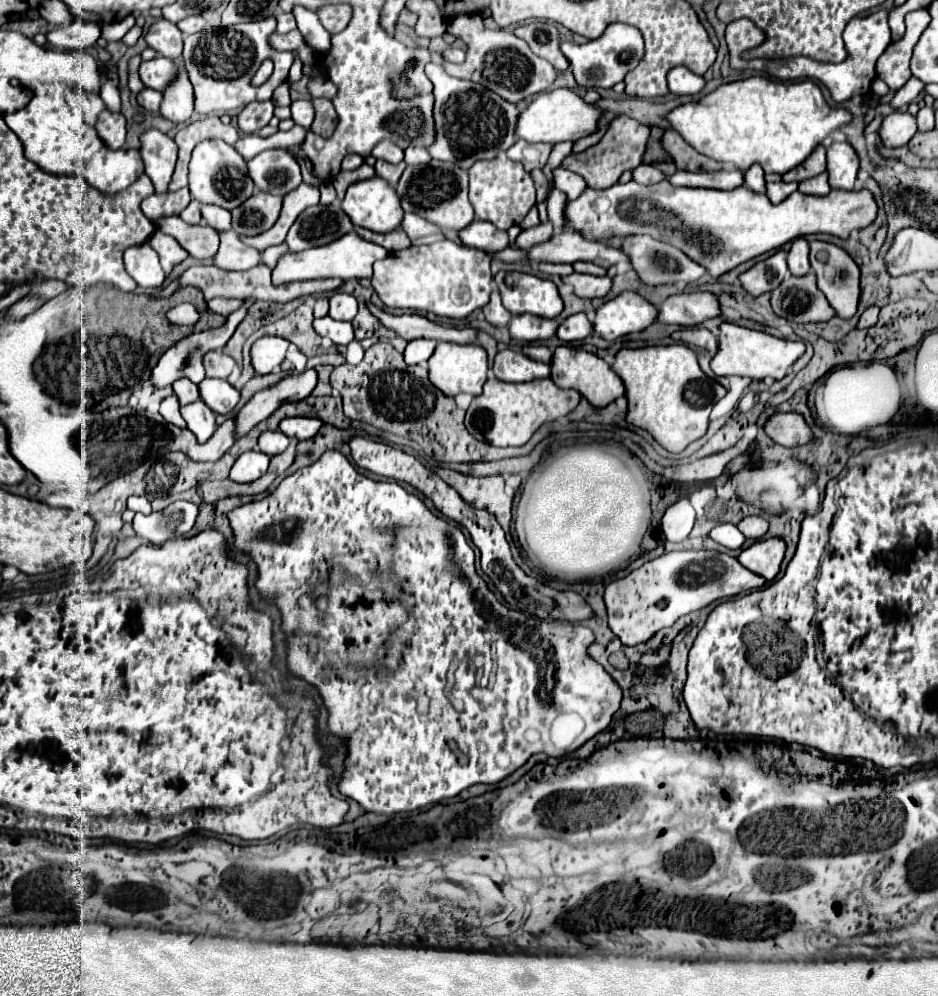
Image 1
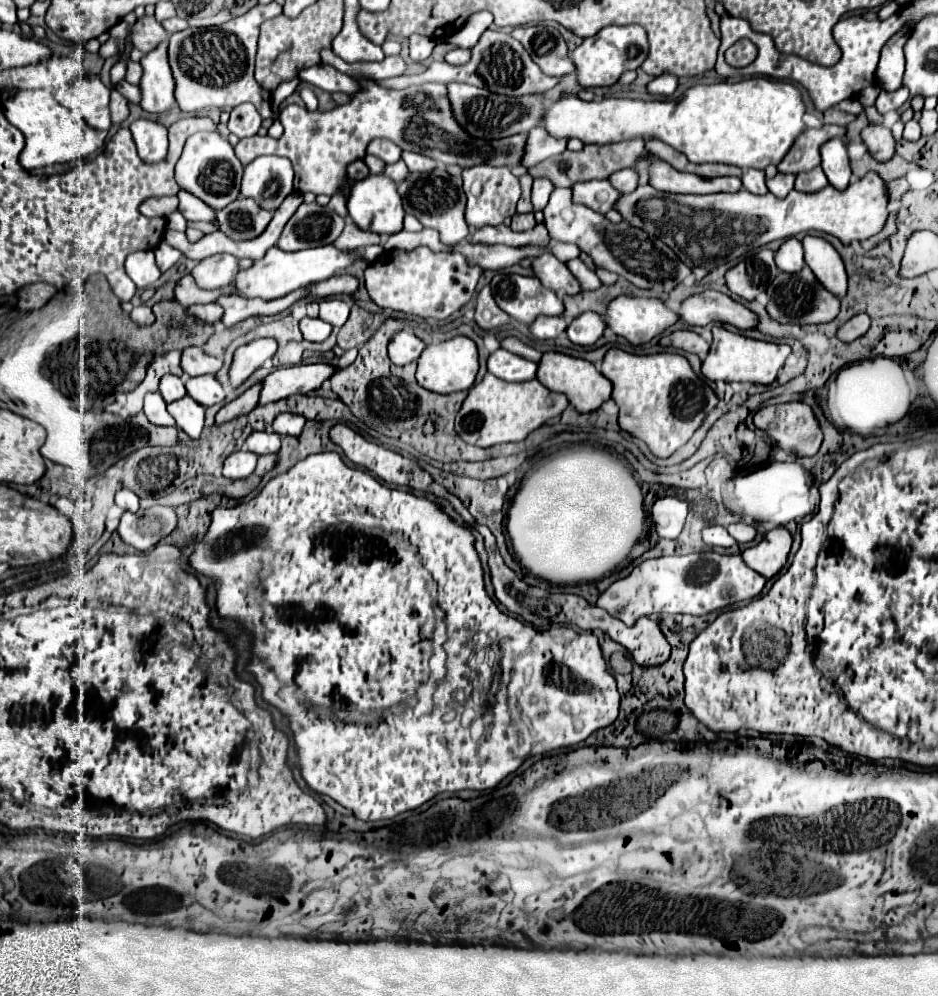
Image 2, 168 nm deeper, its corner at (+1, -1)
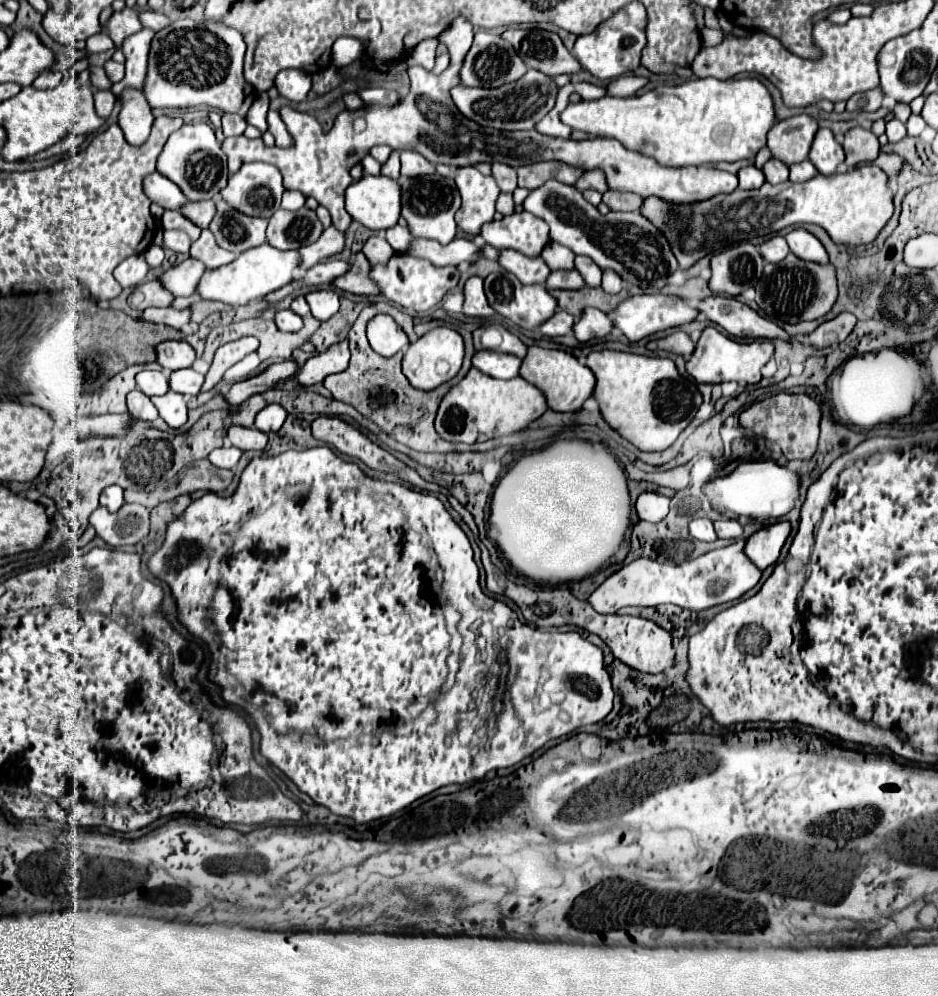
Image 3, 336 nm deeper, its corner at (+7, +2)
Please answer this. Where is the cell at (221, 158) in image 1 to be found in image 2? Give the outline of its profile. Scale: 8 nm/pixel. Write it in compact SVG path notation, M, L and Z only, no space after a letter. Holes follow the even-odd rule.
M197 132L189 136L181 158L175 164L175 180L179 188L191 192L213 210L221 210L225 204L231 204L235 198L239 198L241 176L243 164L235 156L233 146L219 132Z

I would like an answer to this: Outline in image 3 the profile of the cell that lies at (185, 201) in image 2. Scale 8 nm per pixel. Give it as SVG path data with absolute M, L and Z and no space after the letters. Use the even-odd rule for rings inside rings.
M151 173L145 179L145 193L149 193L149 199L153 203L161 205L163 209L179 211L187 203L187 199L181 193L181 189L173 181L163 177L161 173Z

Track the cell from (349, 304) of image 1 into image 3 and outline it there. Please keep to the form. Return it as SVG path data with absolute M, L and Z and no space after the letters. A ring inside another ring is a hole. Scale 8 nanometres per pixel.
M313 291L309 295L305 295L313 317L317 317L319 321L327 321L331 319L337 309L339 309L339 295L335 291Z

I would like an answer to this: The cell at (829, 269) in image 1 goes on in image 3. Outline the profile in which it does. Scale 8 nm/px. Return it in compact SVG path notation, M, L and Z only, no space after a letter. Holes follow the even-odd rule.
M799 227L799 229L793 229L791 233L787 233L785 239L787 239L791 251L793 251L799 259L803 259L803 261L813 261L813 263L819 263L819 265L827 265L827 263L829 263L825 247L823 247L821 241L819 241L815 235L811 235L809 231L805 231L805 229Z

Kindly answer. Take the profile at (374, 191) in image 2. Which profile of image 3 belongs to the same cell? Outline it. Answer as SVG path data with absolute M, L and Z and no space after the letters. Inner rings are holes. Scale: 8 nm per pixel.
M363 175L345 191L347 213L367 229L389 229L401 213L401 187L383 175Z

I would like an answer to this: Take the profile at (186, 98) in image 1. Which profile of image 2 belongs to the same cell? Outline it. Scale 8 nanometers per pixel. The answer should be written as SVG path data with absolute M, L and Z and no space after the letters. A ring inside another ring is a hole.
M167 42L147 52L139 64L143 68L143 80L139 82L139 90L143 90L141 108L145 112L167 112L175 104L175 82L167 60Z

